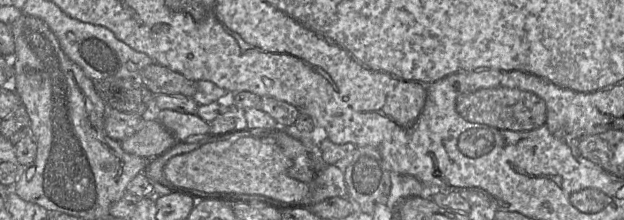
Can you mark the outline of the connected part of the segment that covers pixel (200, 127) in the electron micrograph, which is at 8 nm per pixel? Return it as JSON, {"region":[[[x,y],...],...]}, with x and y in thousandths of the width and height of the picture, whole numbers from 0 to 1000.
{"region":[[[247,500],[247,532],[276,586],[292,632],[306,632],[335,600],[335,564],[313,518],[290,514],[279,500]]]}

